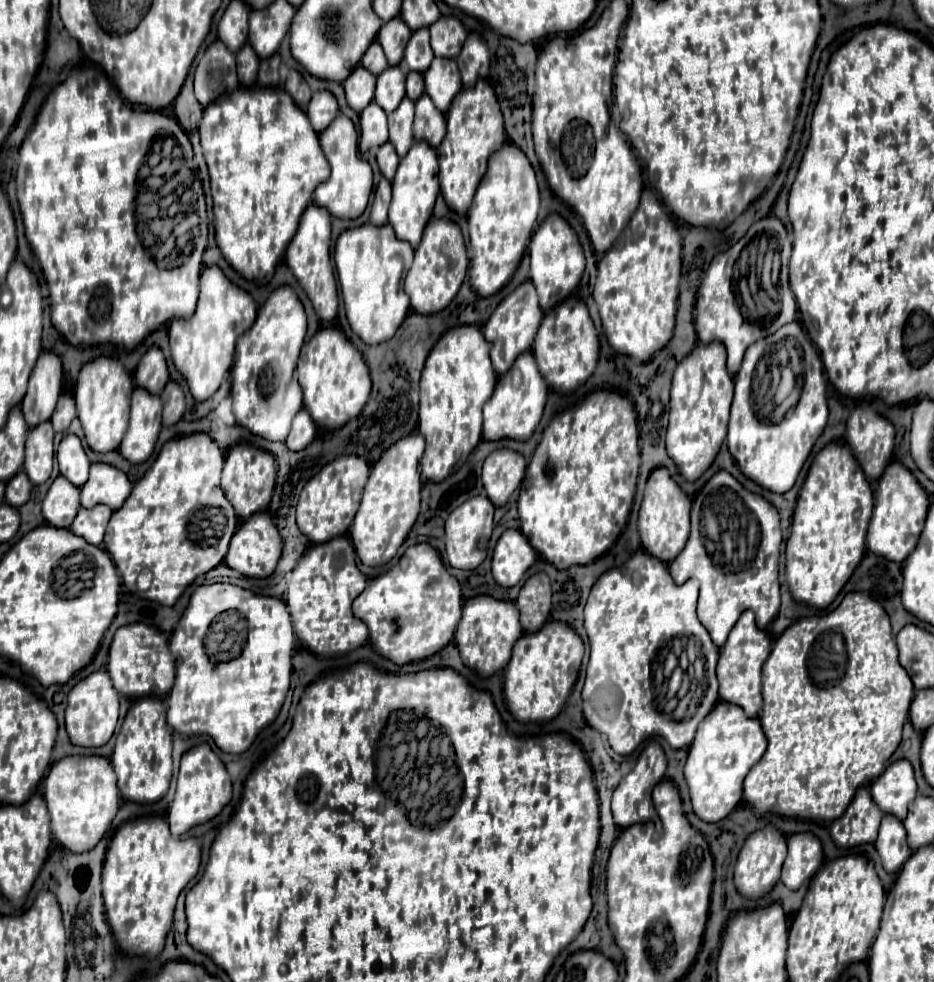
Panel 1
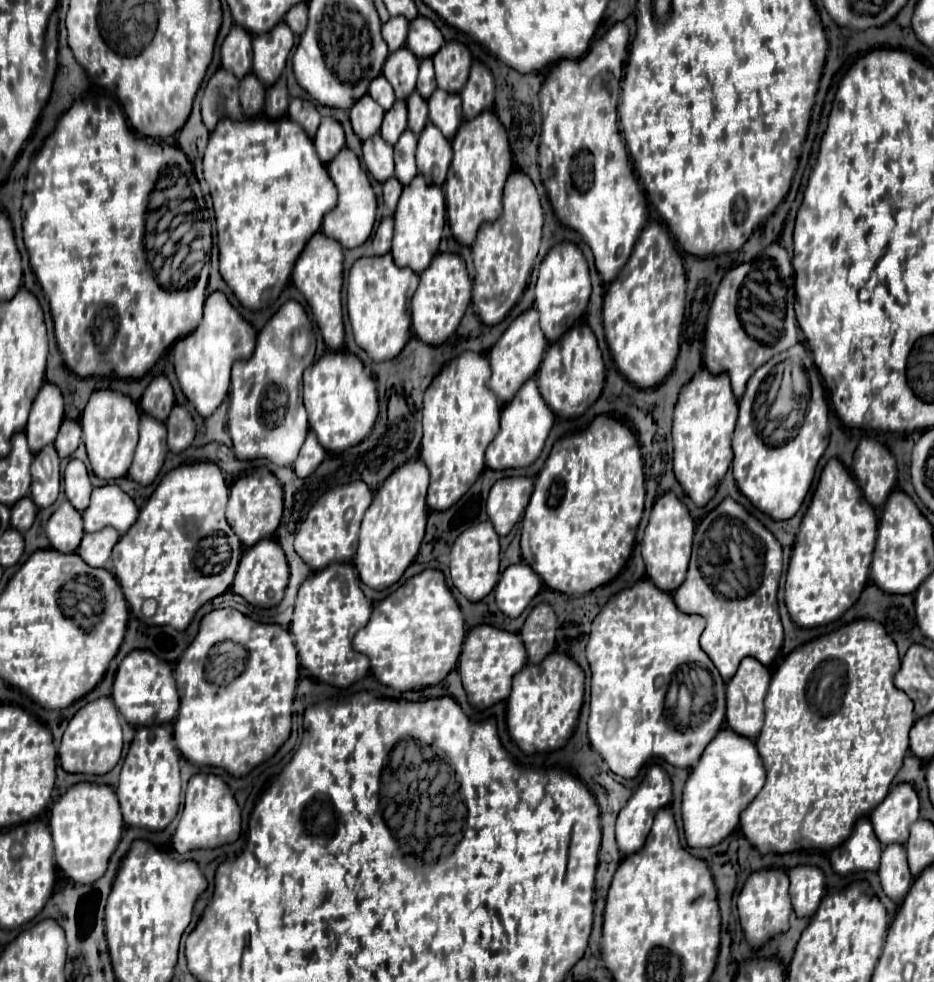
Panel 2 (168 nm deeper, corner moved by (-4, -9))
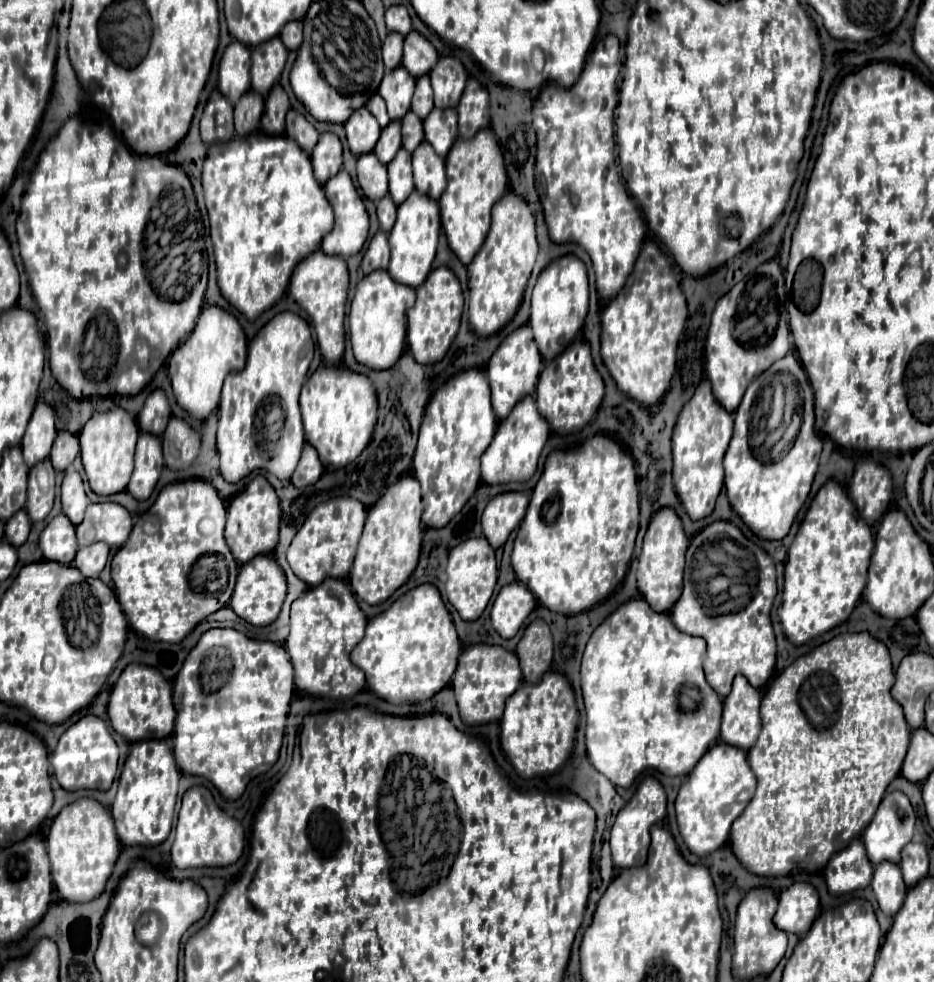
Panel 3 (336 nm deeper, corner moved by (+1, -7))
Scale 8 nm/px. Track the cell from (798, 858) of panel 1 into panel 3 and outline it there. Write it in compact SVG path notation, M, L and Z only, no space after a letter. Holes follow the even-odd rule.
M798 881L780 893L774 923L778 925L778 929L802 937L808 933L818 913L820 913L820 899L814 885Z

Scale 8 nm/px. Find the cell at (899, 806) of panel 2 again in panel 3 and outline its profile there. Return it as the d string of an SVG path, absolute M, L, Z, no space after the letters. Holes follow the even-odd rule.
M902 791L886 793L876 815L874 815L874 819L868 823L868 827L862 833L870 861L874 865L880 863L880 861L886 861L886 859L898 863L904 845L914 837L914 821L916 821L916 815L914 815L914 809L910 805L910 799Z

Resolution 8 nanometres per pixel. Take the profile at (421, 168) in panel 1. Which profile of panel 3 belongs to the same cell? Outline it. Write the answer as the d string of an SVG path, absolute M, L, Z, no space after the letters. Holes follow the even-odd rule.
M416 189L408 195L404 203L398 205L398 219L390 231L390 265L388 273L392 275L394 281L418 287L430 273L432 261L436 255L436 245L438 245L438 235L440 235L440 209L438 203L424 195L418 193Z

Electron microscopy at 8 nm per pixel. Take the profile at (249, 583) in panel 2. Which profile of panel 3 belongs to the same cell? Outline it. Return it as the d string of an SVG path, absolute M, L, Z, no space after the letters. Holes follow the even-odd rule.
M258 555L240 567L230 607L236 611L238 617L242 617L252 625L268 625L278 617L284 597L286 597L286 577L280 565L274 561L272 555Z

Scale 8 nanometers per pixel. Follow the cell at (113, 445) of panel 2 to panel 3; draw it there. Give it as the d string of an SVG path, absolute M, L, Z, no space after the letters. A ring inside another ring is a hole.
M120 407L104 411L104 413L94 413L86 421L82 431L78 433L78 439L82 447L80 455L86 469L86 477L94 493L112 495L126 489L130 481L130 473L134 469L134 447L136 447L138 433L140 429L138 429L136 419Z

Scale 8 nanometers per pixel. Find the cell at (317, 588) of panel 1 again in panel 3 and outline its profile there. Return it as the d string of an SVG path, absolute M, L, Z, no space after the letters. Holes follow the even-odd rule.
M326 577L320 585L306 589L302 597L292 603L290 609L290 635L286 639L286 651L290 653L294 665L294 679L300 691L322 697L352 697L364 687L364 673L350 661L350 649L364 637L366 617L358 607L356 595L344 579Z

